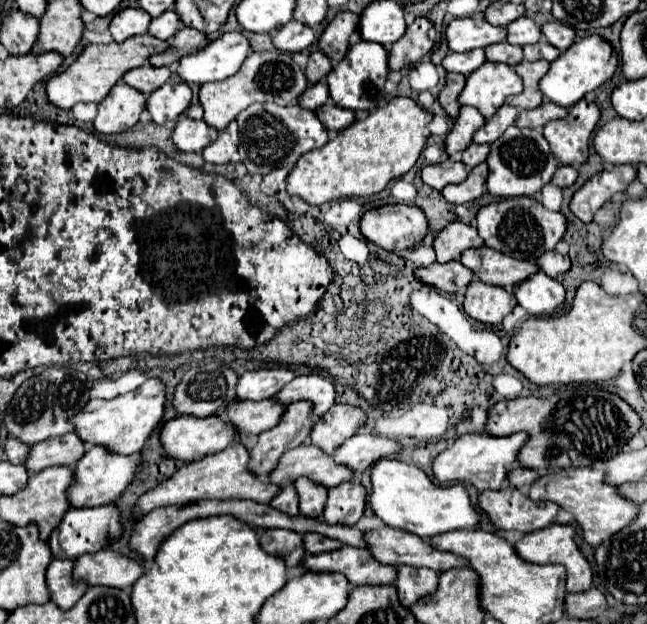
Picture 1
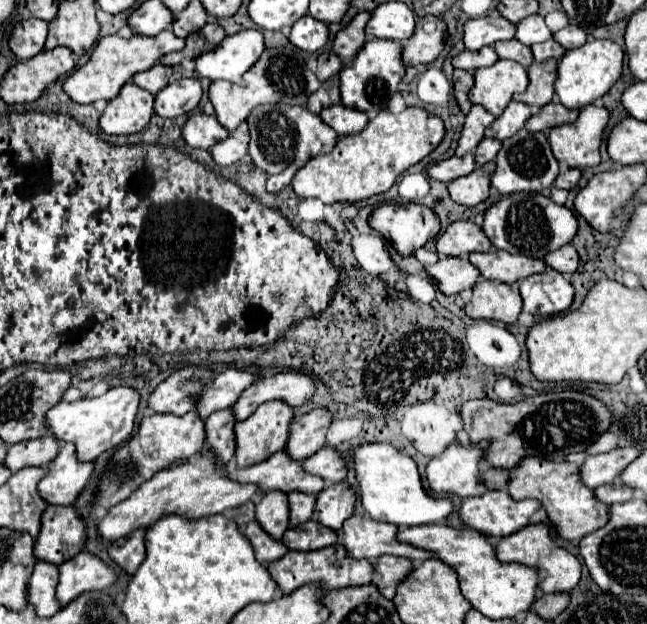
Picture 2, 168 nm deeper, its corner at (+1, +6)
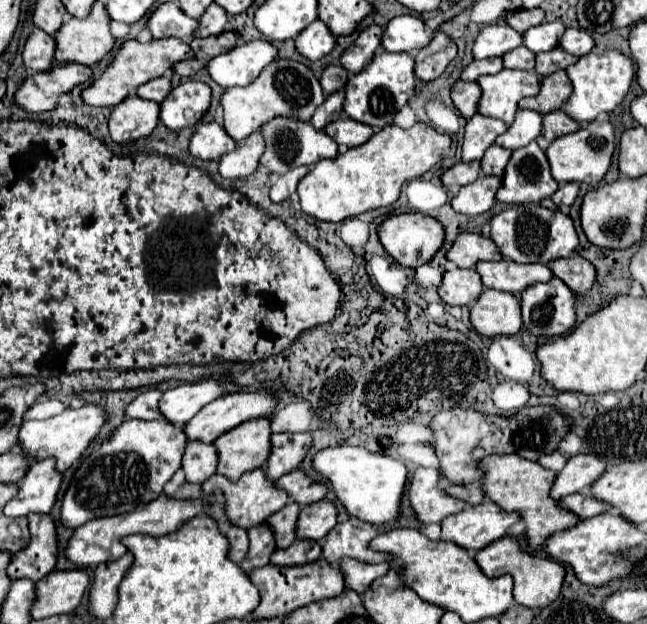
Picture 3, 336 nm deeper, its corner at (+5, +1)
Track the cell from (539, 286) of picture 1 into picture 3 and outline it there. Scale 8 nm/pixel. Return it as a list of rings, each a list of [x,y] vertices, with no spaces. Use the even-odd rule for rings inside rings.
[[[553,277],[547,283],[535,283],[521,291],[521,311],[523,311],[523,325],[531,333],[545,337],[563,335],[571,331],[575,325],[575,295],[571,289],[567,289],[567,285],[559,277]]]

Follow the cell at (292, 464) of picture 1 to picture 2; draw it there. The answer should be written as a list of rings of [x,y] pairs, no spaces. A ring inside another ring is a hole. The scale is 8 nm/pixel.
[[[275,452],[271,458],[227,472],[233,482],[241,484],[255,484],[257,494],[265,494],[271,490],[279,490],[283,494],[289,492],[303,492],[303,494],[319,494],[325,488],[321,478],[305,474],[301,462],[293,462],[285,452]]]

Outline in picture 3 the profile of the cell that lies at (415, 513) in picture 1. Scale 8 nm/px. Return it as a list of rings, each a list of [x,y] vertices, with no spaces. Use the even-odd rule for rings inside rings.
[[[339,445],[319,451],[313,457],[313,467],[323,479],[331,481],[337,499],[353,517],[359,517],[373,525],[393,525],[399,521],[401,493],[405,491],[407,481],[407,469],[401,461],[383,453],[371,453],[365,447]]]

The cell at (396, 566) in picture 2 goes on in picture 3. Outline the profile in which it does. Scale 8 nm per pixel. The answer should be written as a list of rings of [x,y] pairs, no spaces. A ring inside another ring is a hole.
[[[341,559],[339,569],[345,575],[347,587],[363,595],[377,577],[383,577],[391,569],[391,565],[389,563],[363,563],[357,559]]]

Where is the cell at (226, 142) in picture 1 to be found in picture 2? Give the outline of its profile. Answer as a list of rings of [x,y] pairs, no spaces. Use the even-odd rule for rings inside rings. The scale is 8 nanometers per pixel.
[[[243,122],[235,132],[229,134],[229,138],[221,140],[211,148],[213,160],[219,166],[237,164],[247,154],[247,142],[249,142],[249,130],[247,130],[247,124]]]

